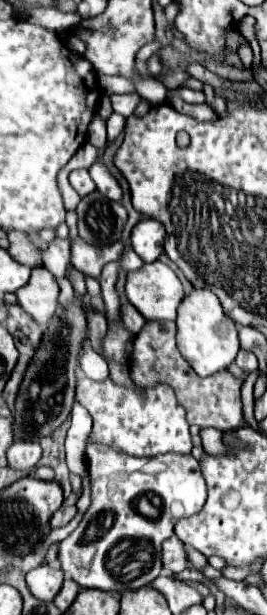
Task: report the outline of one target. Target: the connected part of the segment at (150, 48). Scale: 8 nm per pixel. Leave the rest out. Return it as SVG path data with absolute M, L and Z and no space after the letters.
M151 40L151 42L147 42L139 52L137 52L137 70L139 70L139 74L141 76L149 76L149 72L147 72L147 68L145 68L145 62L147 62L147 58L151 58L155 52L159 52L161 50L161 42L157 42L157 40Z

